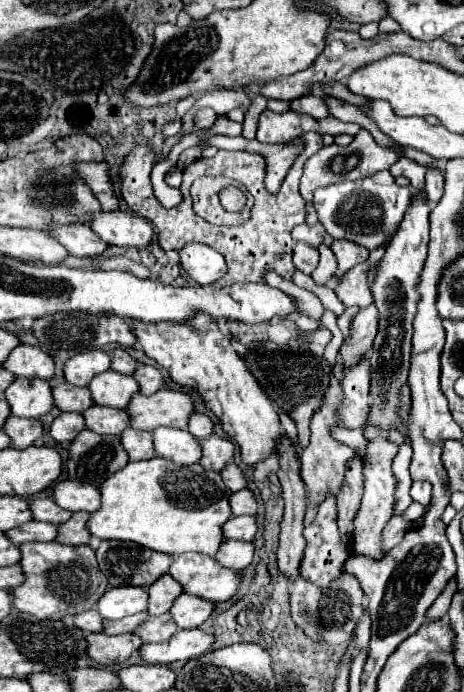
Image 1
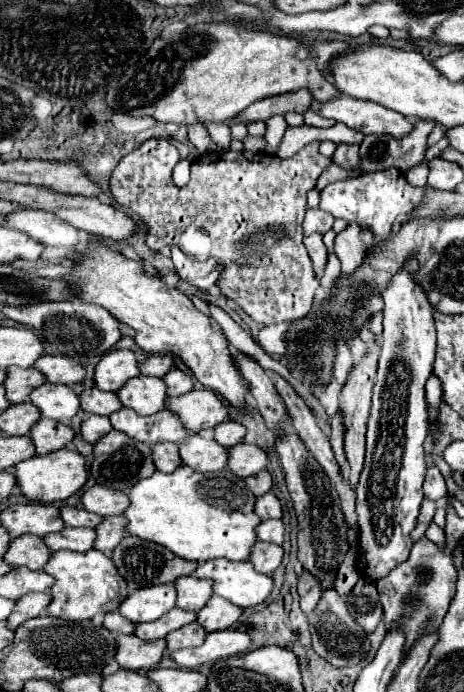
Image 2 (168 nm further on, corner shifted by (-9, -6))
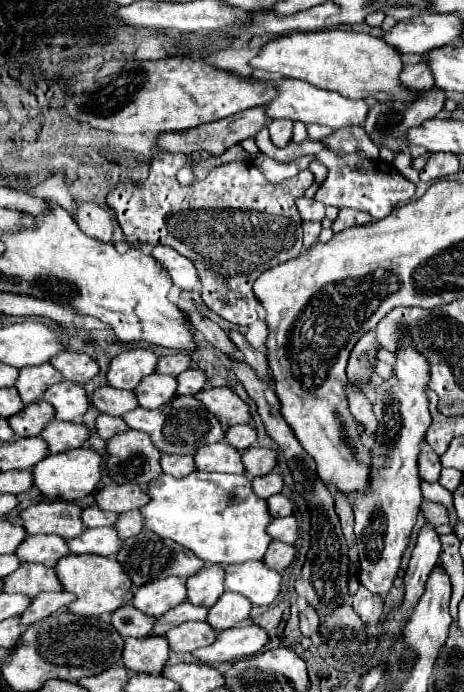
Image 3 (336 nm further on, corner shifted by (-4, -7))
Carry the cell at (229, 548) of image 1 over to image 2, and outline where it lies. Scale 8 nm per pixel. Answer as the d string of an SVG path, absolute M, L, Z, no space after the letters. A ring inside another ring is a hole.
M257 542L251 548L251 558L247 558L247 562L251 562L255 566L255 570L259 570L261 574L271 574L283 558L283 548L277 544L269 544L269 542Z

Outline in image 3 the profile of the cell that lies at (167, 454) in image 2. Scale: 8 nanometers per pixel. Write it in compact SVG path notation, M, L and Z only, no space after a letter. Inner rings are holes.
M162 455L160 465L162 465L164 473L168 473L168 475L172 475L176 479L182 479L182 477L196 471L192 455Z

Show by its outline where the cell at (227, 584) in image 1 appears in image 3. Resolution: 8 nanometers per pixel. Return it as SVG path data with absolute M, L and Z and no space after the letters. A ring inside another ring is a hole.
M246 561L242 565L230 567L226 571L226 589L236 591L244 597L248 597L254 605L270 605L280 595L282 589L282 573L266 567L264 561Z

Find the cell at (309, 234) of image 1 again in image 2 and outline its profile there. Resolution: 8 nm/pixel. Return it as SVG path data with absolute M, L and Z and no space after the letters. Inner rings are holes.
M307 210L305 214L305 220L303 220L303 236L309 236L309 234L325 234L329 232L333 226L333 216L323 212L323 210Z

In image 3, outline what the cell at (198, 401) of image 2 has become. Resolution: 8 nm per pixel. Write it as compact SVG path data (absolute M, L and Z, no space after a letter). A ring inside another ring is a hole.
M210 387L200 393L196 393L196 399L200 399L214 415L218 415L220 423L230 427L238 423L250 423L250 407L246 401L242 401L232 389L228 387Z

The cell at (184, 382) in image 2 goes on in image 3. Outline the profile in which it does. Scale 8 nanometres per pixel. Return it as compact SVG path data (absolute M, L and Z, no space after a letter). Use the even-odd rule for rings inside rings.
M188 369L178 375L178 395L194 395L208 385L206 373L200 369Z

